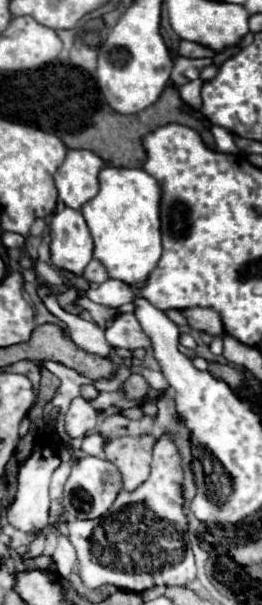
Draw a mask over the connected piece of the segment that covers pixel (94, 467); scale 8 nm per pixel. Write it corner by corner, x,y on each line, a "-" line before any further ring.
83,457
75,461
71,475
65,483
63,505
65,505
65,511
69,511
77,519
97,519
107,513
107,509
113,505
121,489
123,489
123,483
121,483
119,469
111,461
97,459
97,457

